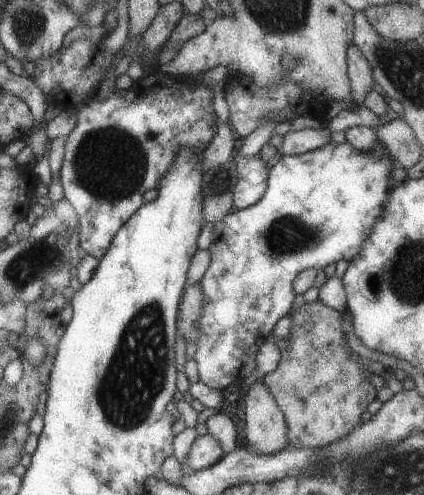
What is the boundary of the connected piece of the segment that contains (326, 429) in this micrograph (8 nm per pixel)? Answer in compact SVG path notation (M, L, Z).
M318 299L315 303L297 308L290 315L293 325L292 332L286 338L288 347L281 351L276 370L264 375L264 384L285 414L291 446L318 450L346 436L356 425L361 425L360 415L377 398L377 390L366 379L371 373L351 357L352 349L348 346L341 328L342 320L349 316L348 311L338 312Z

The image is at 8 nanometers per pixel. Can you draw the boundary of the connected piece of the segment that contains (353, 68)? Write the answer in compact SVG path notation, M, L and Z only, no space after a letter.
M354 43L348 47L347 67L353 102L358 107L364 106L367 93L373 89L375 80L370 61Z

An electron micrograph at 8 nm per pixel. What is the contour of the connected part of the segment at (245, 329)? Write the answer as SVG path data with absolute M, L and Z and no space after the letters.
M330 141L328 144L322 145L322 148L317 148L310 152L294 156L283 155L282 159L269 170L267 191L256 204L245 209L234 209L220 222L213 224L214 237L208 249L211 252L211 263L200 282L205 294L205 307L203 308L201 326L199 327L198 348L194 356L197 361L199 379L206 386L223 392L230 384L242 382L242 380L250 382L257 374L256 357L260 346L270 338L272 329L278 320L290 314L292 303L294 302L294 298L296 298L293 289L294 279L304 269L325 269L329 264L334 263L336 265L340 260L352 262L359 255L363 243L371 235L374 223L384 214L386 201L389 199L390 191L394 188L392 184L392 170L398 166L399 164L390 157L390 151L388 151L381 141L372 150L368 149L367 151L358 150L352 142L346 141L338 144Z

